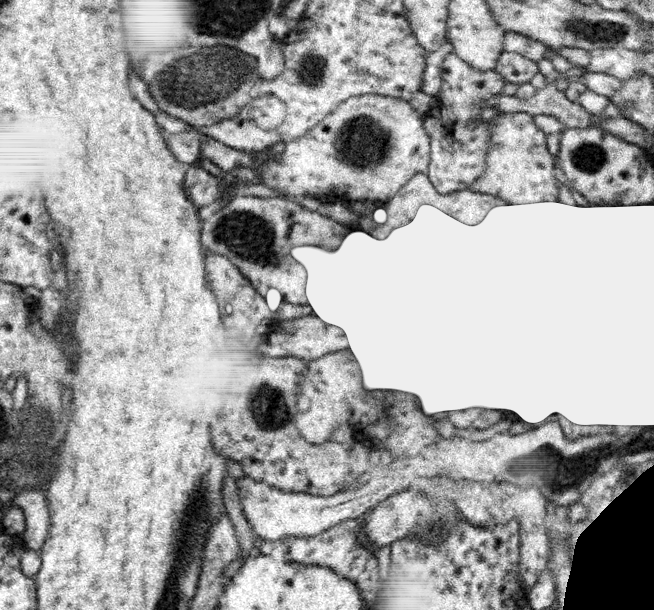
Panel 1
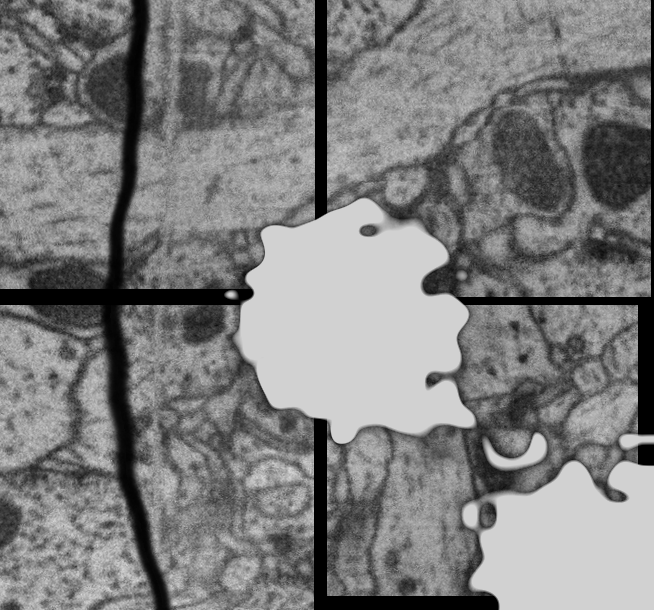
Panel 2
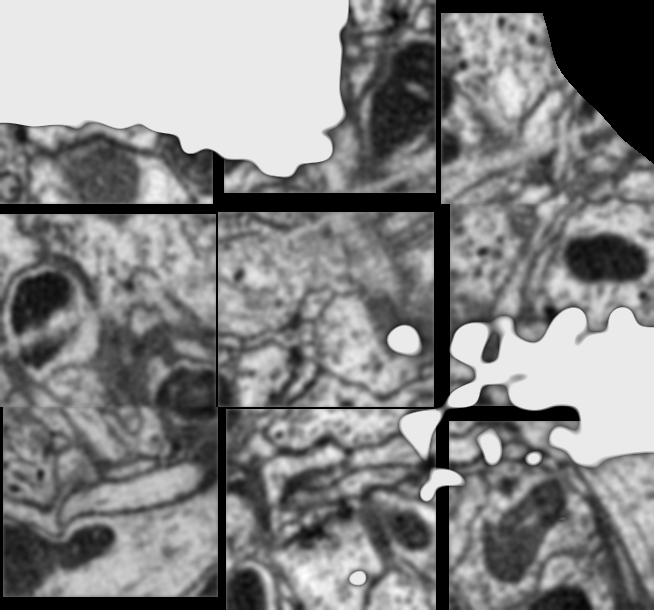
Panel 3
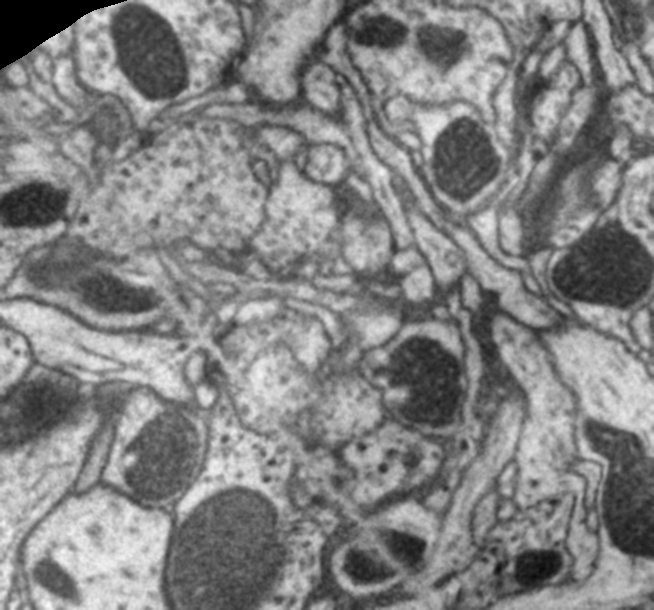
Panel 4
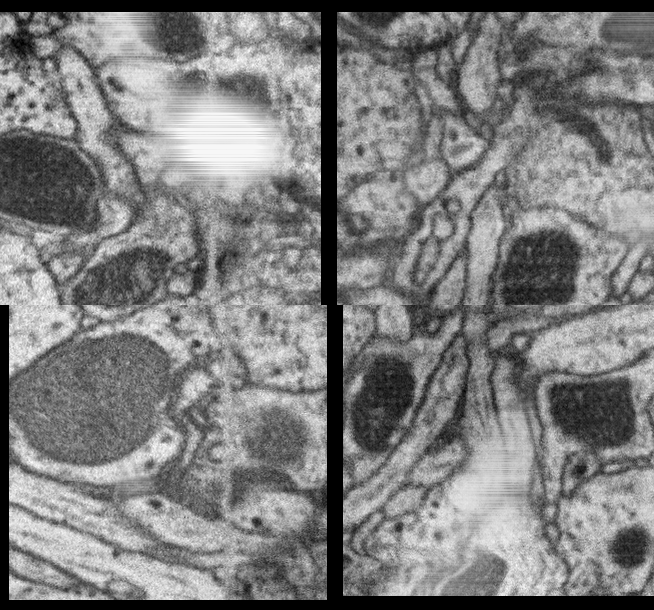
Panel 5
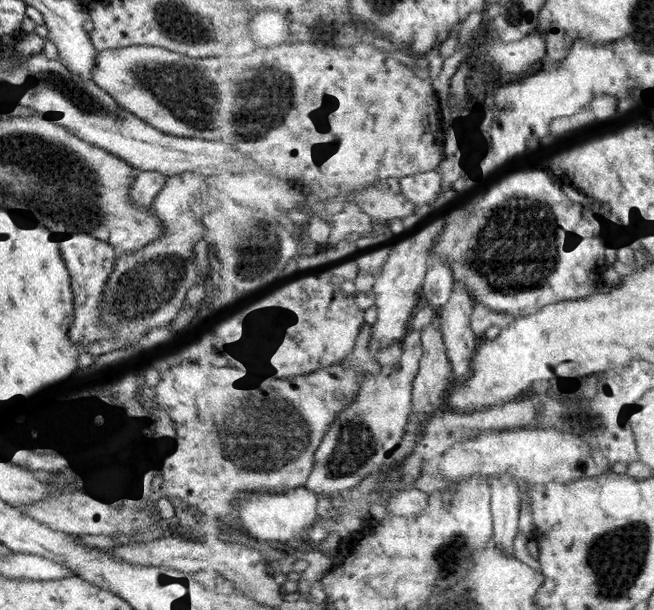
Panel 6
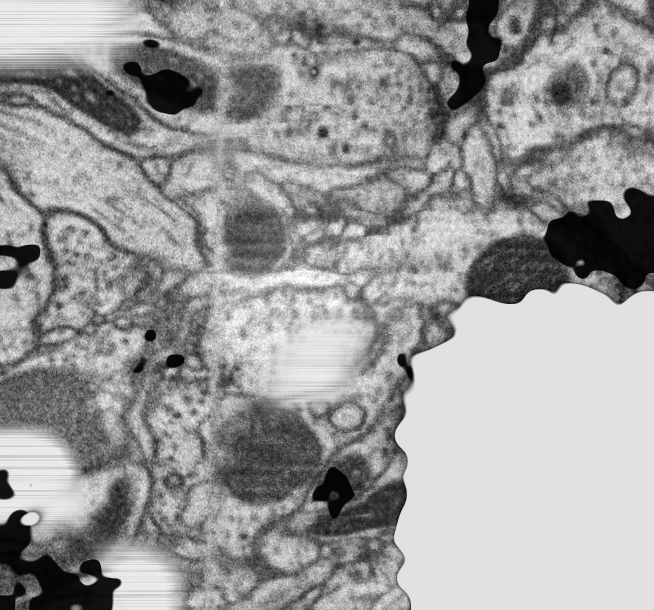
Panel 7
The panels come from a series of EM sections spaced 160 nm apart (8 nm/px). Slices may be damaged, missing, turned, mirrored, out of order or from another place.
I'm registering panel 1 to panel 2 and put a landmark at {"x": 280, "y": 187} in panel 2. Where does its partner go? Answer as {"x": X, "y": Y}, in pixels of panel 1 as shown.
{"x": 179, "y": 296}

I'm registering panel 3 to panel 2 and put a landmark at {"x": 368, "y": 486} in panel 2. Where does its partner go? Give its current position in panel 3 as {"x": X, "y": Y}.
{"x": 149, "y": 487}

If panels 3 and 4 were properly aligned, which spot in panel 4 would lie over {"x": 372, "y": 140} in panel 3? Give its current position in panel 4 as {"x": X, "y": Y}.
{"x": 119, "y": 309}

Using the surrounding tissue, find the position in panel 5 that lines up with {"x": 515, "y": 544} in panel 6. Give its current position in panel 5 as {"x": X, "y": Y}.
{"x": 533, "y": 534}

